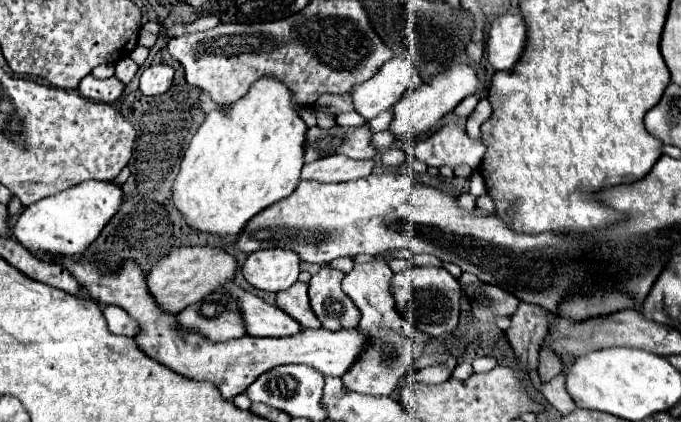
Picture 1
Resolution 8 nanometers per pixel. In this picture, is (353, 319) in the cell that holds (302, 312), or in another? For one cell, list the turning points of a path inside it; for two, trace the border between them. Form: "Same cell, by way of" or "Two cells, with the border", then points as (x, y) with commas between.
Two cells, with the border (308, 284), (308, 295), (310, 305), (312, 306), (312, 309), (314, 310), (316, 317), (318, 317), (318, 319), (320, 320), (321, 328)

